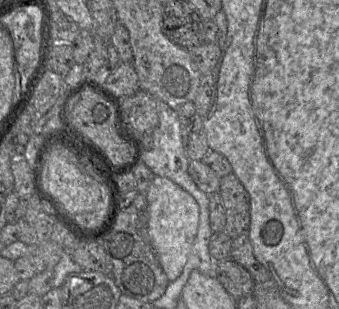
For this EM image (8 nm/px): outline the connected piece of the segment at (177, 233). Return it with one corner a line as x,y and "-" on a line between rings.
154,176
145,192
148,235
169,282
179,277
187,262
199,226
200,209
194,197
164,176

